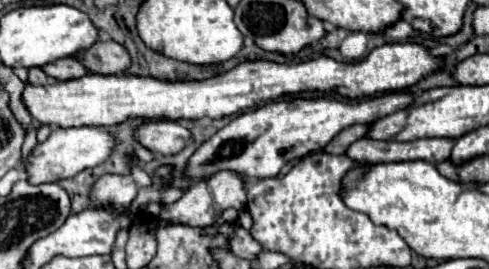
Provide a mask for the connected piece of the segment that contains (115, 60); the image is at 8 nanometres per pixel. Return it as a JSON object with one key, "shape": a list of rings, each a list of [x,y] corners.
{"shape":[[[112,39],[100,41],[100,45],[88,49],[88,53],[80,57],[80,61],[84,61],[84,65],[88,65],[92,73],[100,73],[100,75],[120,75],[132,63],[128,51]]]}

